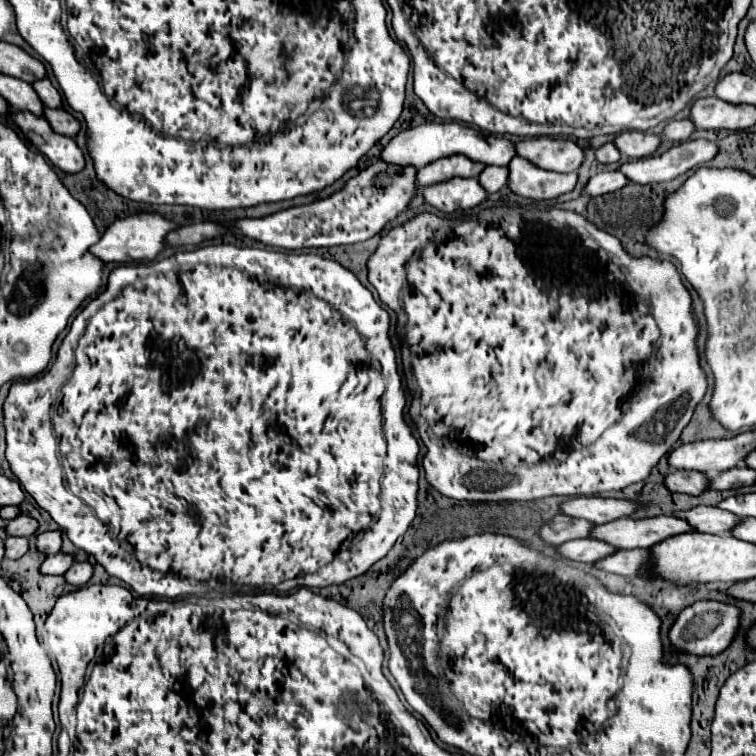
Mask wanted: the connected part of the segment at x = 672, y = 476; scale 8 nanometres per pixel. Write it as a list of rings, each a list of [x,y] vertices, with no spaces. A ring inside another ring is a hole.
[[[672,470],[666,474],[666,486],[670,492],[684,492],[698,496],[710,488],[710,478],[704,472]]]

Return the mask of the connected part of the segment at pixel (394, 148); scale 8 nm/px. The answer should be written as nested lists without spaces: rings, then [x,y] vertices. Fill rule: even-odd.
[[[428,122],[428,124],[420,124],[416,128],[404,130],[398,136],[394,136],[390,140],[390,144],[382,150],[382,160],[392,162],[396,166],[406,166],[406,164],[414,164],[416,168],[422,168],[438,158],[444,156],[452,156],[452,154],[464,154],[470,160],[482,162],[482,164],[496,164],[496,166],[508,166],[510,160],[516,154],[516,146],[502,136],[494,136],[494,134],[484,134],[476,128],[458,124],[458,122],[444,122],[444,124],[436,124],[436,122]]]

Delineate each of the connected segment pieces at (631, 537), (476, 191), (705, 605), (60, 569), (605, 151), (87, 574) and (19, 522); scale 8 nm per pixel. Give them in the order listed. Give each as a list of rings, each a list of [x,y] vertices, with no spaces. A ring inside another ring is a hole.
[[[660,514],[642,520],[612,520],[608,524],[596,526],[592,538],[606,540],[608,544],[614,544],[618,548],[652,548],[654,544],[660,544],[666,538],[686,532],[694,532],[694,528],[684,518]]]
[[[452,178],[424,188],[424,200],[440,212],[454,212],[456,208],[468,210],[478,206],[488,192],[478,178]]]
[[[698,600],[680,612],[676,624],[670,630],[670,640],[676,648],[682,648],[698,656],[720,654],[736,638],[740,630],[740,618],[742,618],[742,610],[734,604],[726,604],[720,600]]]
[[[66,552],[50,554],[50,556],[46,556],[46,560],[42,564],[42,572],[62,576],[72,564],[74,564],[74,554],[66,554]]]
[[[608,142],[608,144],[604,144],[602,148],[596,150],[596,160],[598,160],[600,164],[614,164],[614,162],[618,162],[620,158],[622,158],[622,154],[620,154],[620,150],[616,148],[614,142]]]
[[[76,562],[68,572],[66,572],[66,580],[74,586],[84,586],[94,574],[94,566],[90,562]]]
[[[20,514],[18,518],[8,522],[6,530],[8,530],[8,536],[24,536],[24,538],[28,538],[38,530],[38,520],[32,518],[32,516]]]

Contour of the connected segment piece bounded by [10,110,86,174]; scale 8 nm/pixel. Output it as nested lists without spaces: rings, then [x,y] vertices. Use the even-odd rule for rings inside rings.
[[[28,110],[12,112],[10,118],[18,124],[18,128],[30,140],[30,144],[42,156],[46,156],[54,166],[58,166],[68,174],[76,174],[84,170],[86,158],[84,158],[84,152],[74,142],[74,138],[56,134],[46,118],[38,118]]]

